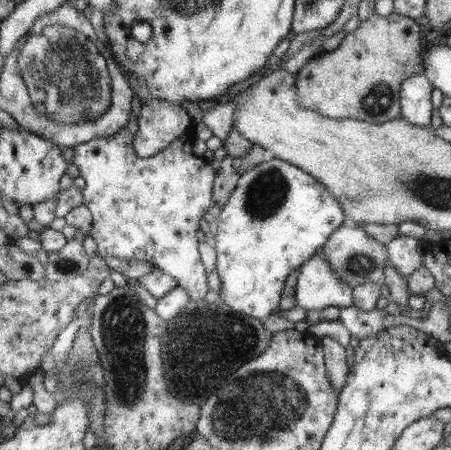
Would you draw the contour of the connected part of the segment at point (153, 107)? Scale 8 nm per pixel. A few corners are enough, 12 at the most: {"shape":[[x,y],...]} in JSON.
{"shape":[[149,98],[133,149],[154,156],[194,124],[183,105]]}

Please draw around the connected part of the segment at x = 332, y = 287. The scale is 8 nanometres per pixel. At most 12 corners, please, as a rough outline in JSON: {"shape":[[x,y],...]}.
{"shape":[[323,254],[298,269],[295,306],[353,305]]}

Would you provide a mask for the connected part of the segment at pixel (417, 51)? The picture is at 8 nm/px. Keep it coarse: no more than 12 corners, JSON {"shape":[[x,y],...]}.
{"shape":[[374,12],[295,77],[328,118],[401,116],[420,23]]}

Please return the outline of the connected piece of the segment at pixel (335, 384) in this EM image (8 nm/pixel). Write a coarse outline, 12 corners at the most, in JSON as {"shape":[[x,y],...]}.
{"shape":[[320,342],[328,381],[341,391],[349,372],[346,348]]}

